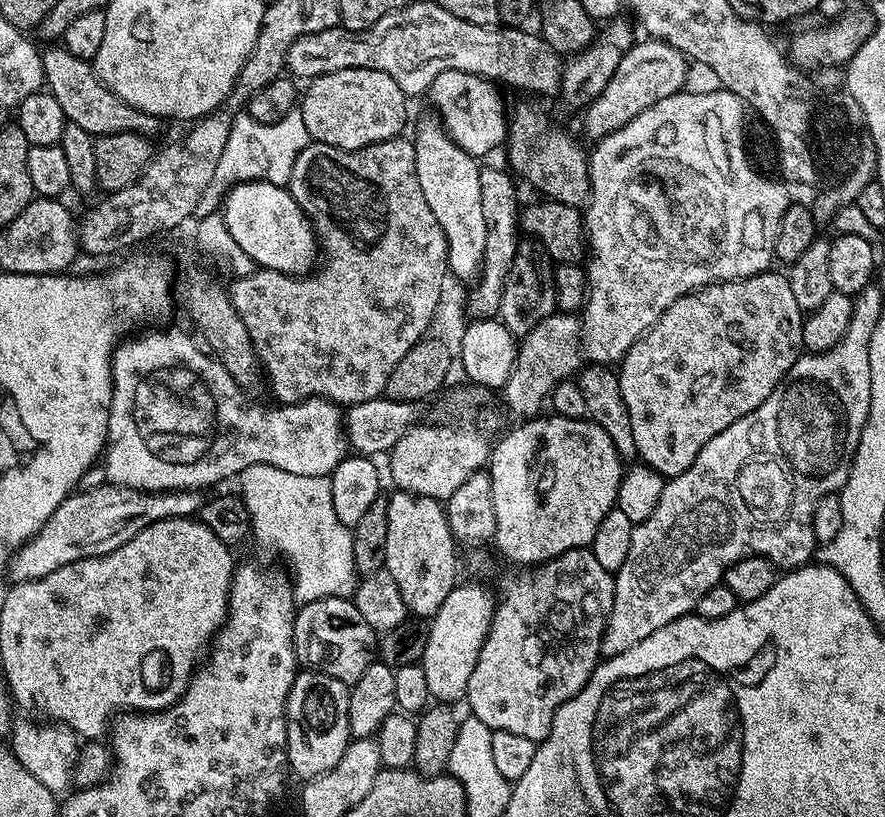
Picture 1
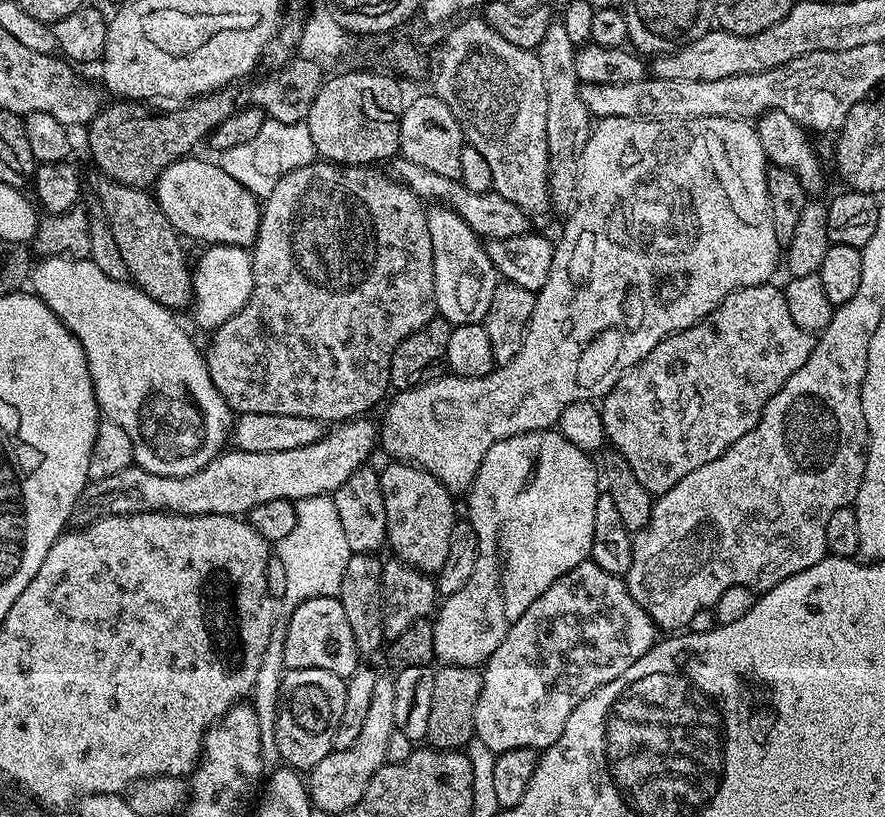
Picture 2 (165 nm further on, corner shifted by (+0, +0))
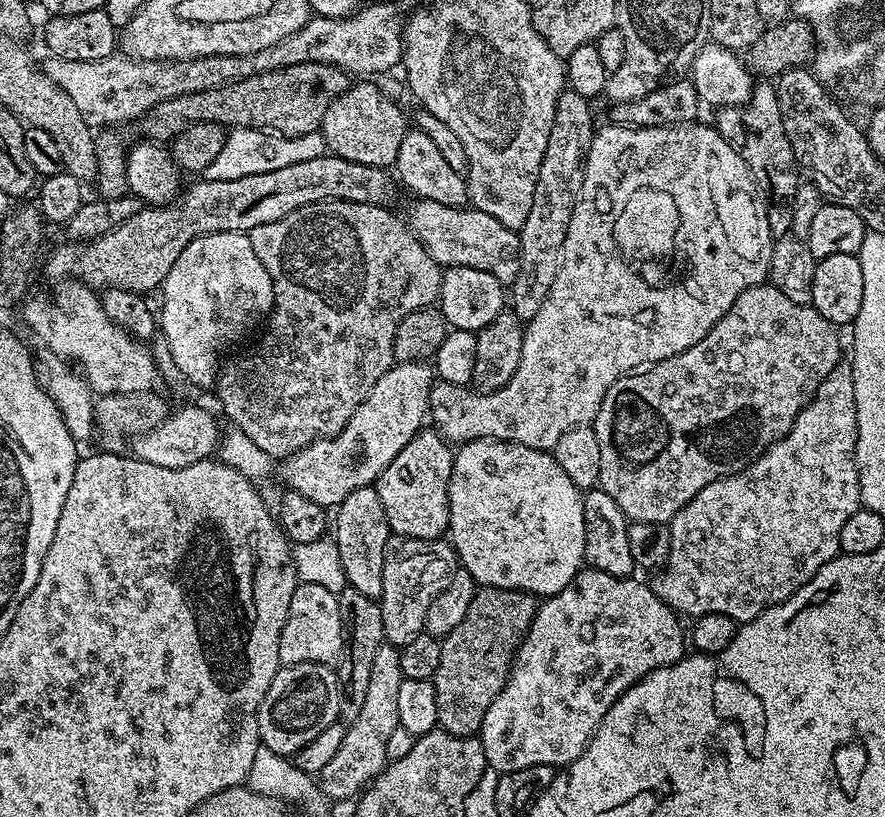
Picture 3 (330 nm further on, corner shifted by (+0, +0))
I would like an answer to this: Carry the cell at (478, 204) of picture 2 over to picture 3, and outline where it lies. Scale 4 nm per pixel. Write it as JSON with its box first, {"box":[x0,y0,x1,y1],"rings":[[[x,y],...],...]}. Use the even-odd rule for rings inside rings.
{"box":[48,154,398,294],"rings":[[[331,154],[233,181],[197,180],[200,181],[189,188],[187,185],[179,199],[171,204],[144,206],[126,222],[92,240],[65,242],[61,248],[53,250],[48,260],[49,274],[56,282],[71,278],[93,290],[121,288],[149,294],[163,285],[166,274],[170,274],[170,266],[178,262],[178,254],[182,254],[194,238],[223,232],[246,234],[254,230],[254,226],[278,222],[278,218],[286,218],[302,206],[323,200],[388,206],[398,189],[391,171]]]}

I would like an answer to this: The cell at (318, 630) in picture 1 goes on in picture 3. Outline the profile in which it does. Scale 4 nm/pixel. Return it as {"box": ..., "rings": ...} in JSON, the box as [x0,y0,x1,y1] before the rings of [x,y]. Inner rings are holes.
{"box":[278,583,346,665],"rings":[[[297,583],[294,598],[290,598],[290,610],[286,614],[286,626],[282,626],[282,638],[278,638],[278,658],[281,665],[327,664],[341,659],[346,648],[342,618],[338,614],[337,593],[326,584]]]}

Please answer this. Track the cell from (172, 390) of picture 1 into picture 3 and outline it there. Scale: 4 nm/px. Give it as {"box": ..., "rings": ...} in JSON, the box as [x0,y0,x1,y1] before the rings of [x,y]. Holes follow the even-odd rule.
{"box":[22,282,157,396],"rings":[[[64,282],[57,288],[60,289],[52,300],[48,296],[33,295],[22,304],[24,320],[44,343],[41,345],[71,361],[93,393],[105,396],[153,391],[157,387],[156,360],[149,345],[122,331],[100,305],[100,296],[87,284]]]}

